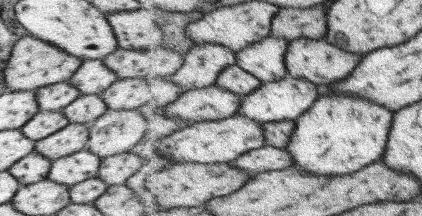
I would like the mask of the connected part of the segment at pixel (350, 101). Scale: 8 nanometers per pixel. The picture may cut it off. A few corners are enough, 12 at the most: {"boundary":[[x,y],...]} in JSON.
{"boundary":[[320,94],[296,120],[296,165],[352,174],[382,160],[392,112]]}

